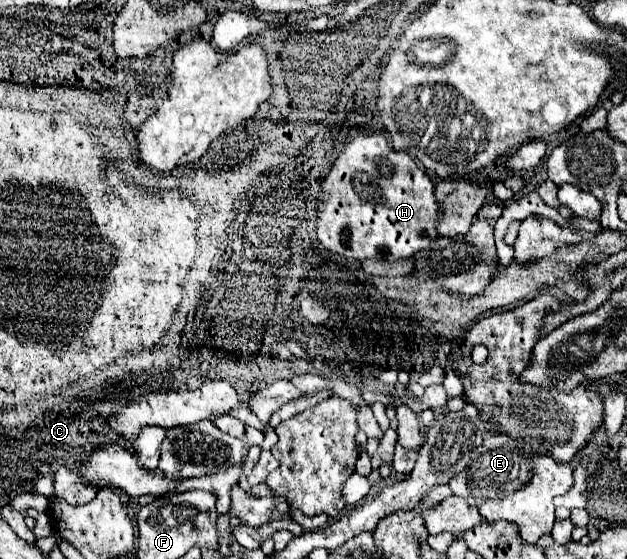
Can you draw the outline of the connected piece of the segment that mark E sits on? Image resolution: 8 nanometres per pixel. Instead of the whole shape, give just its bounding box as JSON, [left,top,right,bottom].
[451,433,573,543]

